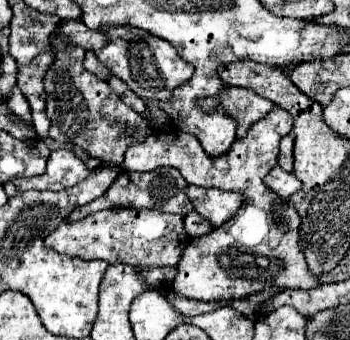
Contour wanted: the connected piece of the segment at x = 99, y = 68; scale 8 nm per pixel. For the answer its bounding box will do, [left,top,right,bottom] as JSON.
[84,51,112,81]

